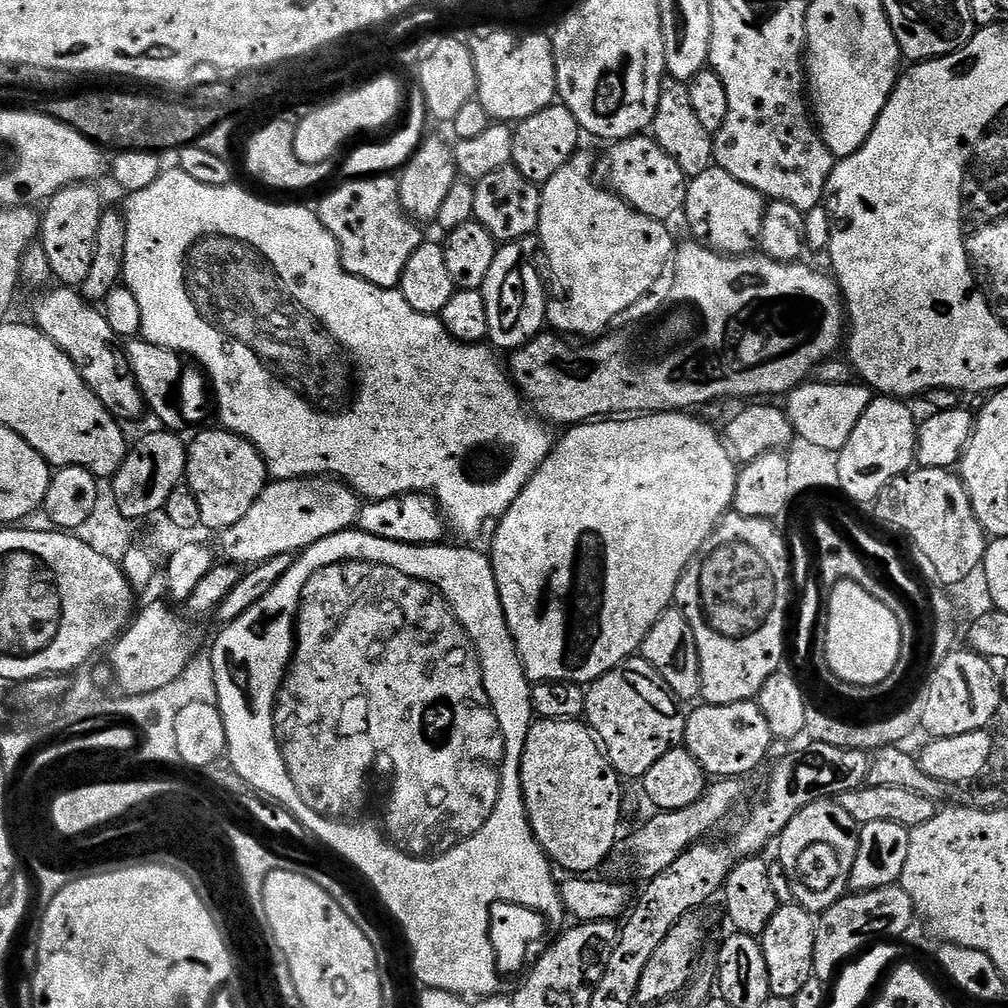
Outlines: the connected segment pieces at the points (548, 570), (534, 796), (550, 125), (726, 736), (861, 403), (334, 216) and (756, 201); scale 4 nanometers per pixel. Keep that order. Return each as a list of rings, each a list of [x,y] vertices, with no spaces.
[[[681,410],[681,411],[679,411],[679,412],[654,412],[654,413],[651,413],[651,414],[636,414],[636,415],[633,415],[633,416],[632,416],[632,417],[631,417],[631,418],[600,418],[600,419],[597,419],[597,420],[596,420],[596,421],[595,421],[595,422],[585,422],[585,423],[583,423],[583,424],[577,424],[577,425],[575,425],[575,426],[572,426],[572,427],[569,427],[569,428],[568,428],[568,429],[567,429],[567,431],[565,431],[565,432],[568,432],[568,433],[566,433],[566,434],[565,434],[565,436],[564,436],[564,437],[562,437],[562,438],[561,438],[561,440],[560,440],[560,437],[559,437],[559,439],[557,439],[557,440],[556,440],[556,441],[555,441],[555,443],[553,443],[553,446],[552,446],[552,453],[551,453],[551,454],[550,454],[550,455],[549,455],[549,456],[548,456],[548,457],[547,457],[547,458],[546,458],[546,462],[542,462],[542,466],[541,466],[541,467],[540,467],[540,468],[539,468],[539,469],[538,469],[538,470],[537,470],[537,472],[535,472],[535,474],[534,474],[534,475],[533,475],[533,476],[532,476],[532,477],[531,477],[531,478],[530,478],[530,482],[529,482],[529,483],[528,483],[528,484],[527,484],[527,485],[526,485],[526,486],[525,486],[525,487],[524,487],[524,489],[523,489],[523,490],[522,490],[522,494],[518,494],[518,498],[514,498],[514,502],[513,502],[513,503],[512,503],[512,504],[511,504],[511,506],[509,506],[509,508],[508,508],[508,509],[507,509],[507,510],[506,510],[506,514],[505,514],[505,515],[504,515],[504,516],[501,516],[501,517],[500,517],[500,519],[499,519],[499,521],[498,521],[498,523],[497,523],[497,524],[496,524],[496,525],[495,525],[495,528],[496,528],[496,527],[497,527],[497,528],[496,528],[496,537],[494,537],[494,538],[493,538],[493,540],[492,540],[492,552],[491,552],[491,551],[490,551],[490,559],[491,559],[491,561],[492,561],[492,569],[493,569],[493,570],[494,570],[494,578],[495,578],[495,579],[496,579],[496,585],[497,585],[497,586],[498,586],[498,594],[499,594],[499,595],[500,595],[500,601],[501,601],[501,602],[502,602],[502,606],[503,606],[503,607],[504,607],[504,613],[505,613],[505,614],[506,614],[506,622],[507,622],[507,623],[508,623],[508,628],[509,628],[509,630],[511,630],[511,631],[512,631],[512,637],[513,637],[513,638],[514,638],[514,642],[515,642],[515,643],[516,643],[516,649],[517,649],[517,650],[518,650],[518,654],[519,654],[519,655],[520,655],[520,660],[521,660],[521,662],[523,662],[523,664],[524,664],[524,673],[525,673],[525,674],[527,674],[527,675],[528,675],[528,678],[529,678],[529,681],[532,681],[532,682],[563,682],[563,683],[566,683],[566,684],[579,684],[579,685],[581,685],[581,686],[587,686],[587,685],[589,685],[589,684],[591,684],[591,683],[592,683],[592,681],[594,681],[594,680],[596,680],[596,679],[598,679],[598,677],[600,677],[600,676],[604,676],[604,675],[606,675],[606,674],[607,674],[607,672],[608,672],[608,671],[609,671],[609,670],[611,670],[611,668],[616,668],[616,667],[618,667],[618,665],[620,665],[620,664],[622,664],[622,663],[624,663],[624,661],[625,661],[625,660],[627,660],[627,659],[629,659],[629,658],[632,658],[632,657],[635,657],[635,656],[636,656],[636,655],[637,655],[637,653],[639,653],[639,652],[640,652],[640,651],[641,651],[641,648],[642,648],[642,645],[643,645],[643,643],[644,643],[644,639],[645,639],[645,638],[646,638],[646,634],[647,634],[647,633],[648,633],[648,632],[649,632],[649,630],[651,630],[651,629],[652,629],[652,627],[653,627],[653,626],[654,626],[654,622],[658,622],[658,618],[659,618],[659,617],[660,617],[660,616],[661,616],[661,614],[663,614],[663,613],[664,613],[664,612],[667,612],[667,611],[668,611],[668,609],[669,609],[669,607],[670,607],[670,605],[671,605],[671,604],[672,604],[672,603],[673,603],[673,601],[675,601],[675,599],[676,599],[676,587],[677,587],[677,586],[678,586],[678,582],[679,582],[679,581],[680,581],[680,579],[681,579],[681,578],[682,578],[682,574],[683,574],[683,573],[684,573],[684,571],[685,571],[685,570],[686,570],[686,566],[687,566],[687,565],[688,565],[688,564],[689,564],[689,562],[691,562],[691,560],[693,560],[693,559],[694,559],[694,558],[695,558],[695,557],[696,557],[696,553],[697,553],[697,552],[699,552],[699,551],[701,551],[701,549],[703,549],[703,548],[704,548],[704,547],[705,547],[705,545],[707,545],[707,542],[708,542],[708,535],[709,535],[709,534],[710,534],[710,533],[712,533],[712,532],[713,532],[713,530],[714,530],[714,529],[715,529],[715,528],[716,528],[716,525],[717,525],[717,524],[719,524],[719,523],[720,523],[720,521],[721,521],[721,520],[723,520],[723,519],[724,519],[724,517],[725,517],[725,516],[727,516],[727,515],[729,515],[729,512],[730,512],[730,509],[731,509],[731,508],[732,508],[732,499],[733,499],[733,498],[734,498],[734,490],[735,490],[735,489],[736,489],[736,473],[737,473],[737,471],[738,471],[738,465],[737,465],[737,463],[736,463],[736,461],[735,461],[735,460],[733,460],[733,458],[732,458],[732,455],[730,455],[730,454],[729,454],[729,453],[728,453],[728,447],[727,447],[727,446],[725,446],[725,444],[724,444],[724,442],[723,442],[723,439],[722,439],[722,436],[721,436],[721,433],[720,433],[720,432],[719,432],[719,431],[717,431],[717,429],[716,429],[716,432],[715,432],[715,430],[714,430],[714,429],[712,429],[712,428],[711,428],[711,426],[710,426],[710,425],[708,425],[708,424],[707,424],[707,422],[706,422],[706,421],[704,421],[704,420],[699,420],[699,418],[698,418],[698,417],[696,417],[696,416],[692,416],[692,415],[696,415],[696,414],[689,414],[689,413],[688,413],[688,412],[687,412],[687,411],[684,411],[684,410]]]
[[[537,719],[528,728],[526,734],[526,742],[522,750],[522,762],[520,763],[520,785],[522,786],[522,794],[524,795],[524,805],[526,806],[526,814],[528,821],[532,827],[532,833],[537,842],[542,846],[542,850],[548,855],[548,859],[552,861],[557,869],[565,868],[568,874],[592,874],[595,868],[605,867],[606,861],[611,857],[617,843],[616,835],[620,832],[620,811],[624,808],[624,796],[620,793],[620,783],[622,777],[617,772],[607,755],[598,743],[593,731],[588,727],[583,719],[579,720],[541,720]]]
[[[554,102],[546,110],[519,121],[512,128],[512,163],[530,182],[543,186],[581,147],[582,131],[566,105]]]
[[[743,700],[726,706],[701,703],[687,713],[683,747],[712,778],[744,778],[760,763],[767,761],[767,751],[774,739],[770,726],[756,700]]]
[[[812,380],[787,393],[784,409],[793,433],[799,439],[801,437],[800,440],[805,445],[810,444],[839,453],[873,398],[871,387],[860,382],[842,384]]]
[[[377,174],[367,178],[352,178],[344,183],[348,184],[342,185],[341,188],[334,189],[333,192],[321,202],[320,208],[318,207],[320,221],[326,226],[326,230],[330,230],[330,234],[334,234],[334,238],[338,242],[342,266],[350,274],[354,274],[358,278],[362,278],[366,282],[370,282],[379,288],[399,288],[400,279],[406,270],[406,262],[410,262],[410,254],[414,254],[414,250],[418,250],[418,246],[425,243],[426,236],[420,233],[421,225],[413,220],[412,217],[407,216],[404,212],[404,207],[400,204],[400,186],[397,177],[392,174]]]
[[[713,166],[689,179],[682,216],[688,219],[688,228],[699,243],[726,256],[742,256],[757,247],[765,203],[765,197],[758,190]]]

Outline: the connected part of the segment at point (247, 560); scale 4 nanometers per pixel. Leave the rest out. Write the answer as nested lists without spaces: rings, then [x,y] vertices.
[[[339,478],[272,480],[262,494],[234,522],[219,533],[223,559],[237,566],[255,566],[278,554],[299,554],[322,538],[349,531],[359,521],[361,497]]]

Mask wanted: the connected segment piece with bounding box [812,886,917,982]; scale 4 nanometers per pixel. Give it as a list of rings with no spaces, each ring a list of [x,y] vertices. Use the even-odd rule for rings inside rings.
[[[899,886],[846,894],[834,902],[834,906],[819,913],[816,920],[813,977],[825,982],[831,981],[841,965],[864,952],[873,942],[892,936],[902,937],[906,926],[914,919],[917,919],[916,908],[910,902],[910,894],[906,894],[906,890]]]

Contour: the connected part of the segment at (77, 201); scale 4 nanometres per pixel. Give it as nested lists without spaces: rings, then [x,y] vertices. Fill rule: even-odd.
[[[91,183],[71,184],[47,201],[40,221],[39,243],[50,257],[50,270],[61,285],[78,286],[86,282],[90,265],[94,262],[94,237],[98,235],[98,222],[102,205],[100,196]]]

